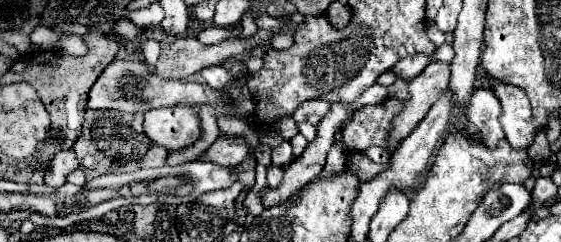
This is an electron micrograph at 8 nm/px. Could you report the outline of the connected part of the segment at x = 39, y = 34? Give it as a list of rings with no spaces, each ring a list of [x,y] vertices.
[[[38,26],[30,35],[31,42],[40,49],[53,50],[58,45],[57,33],[49,28]]]

